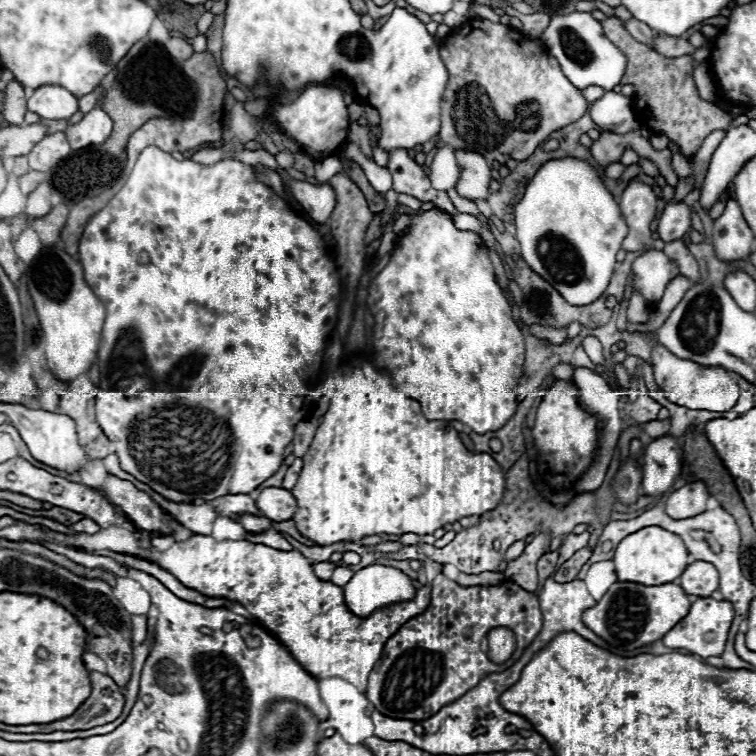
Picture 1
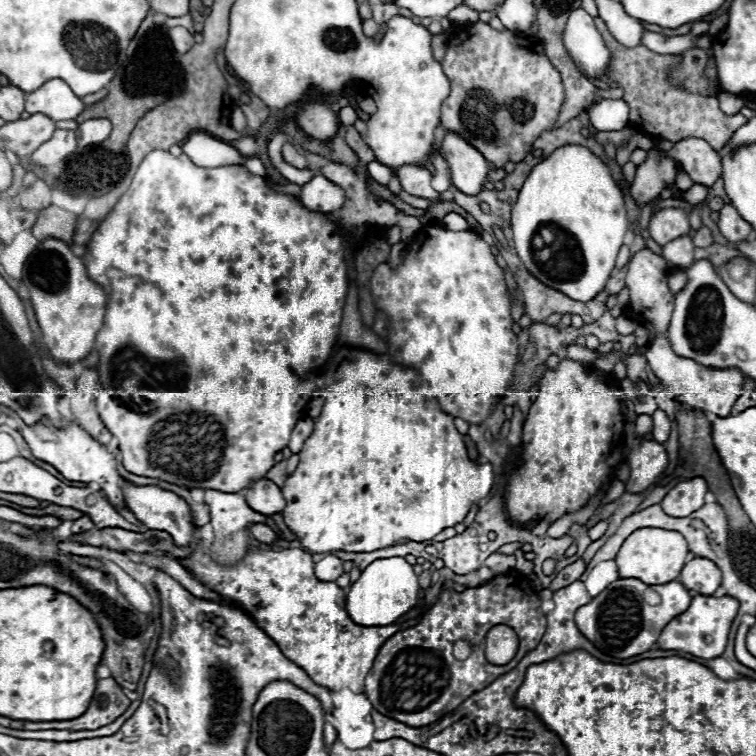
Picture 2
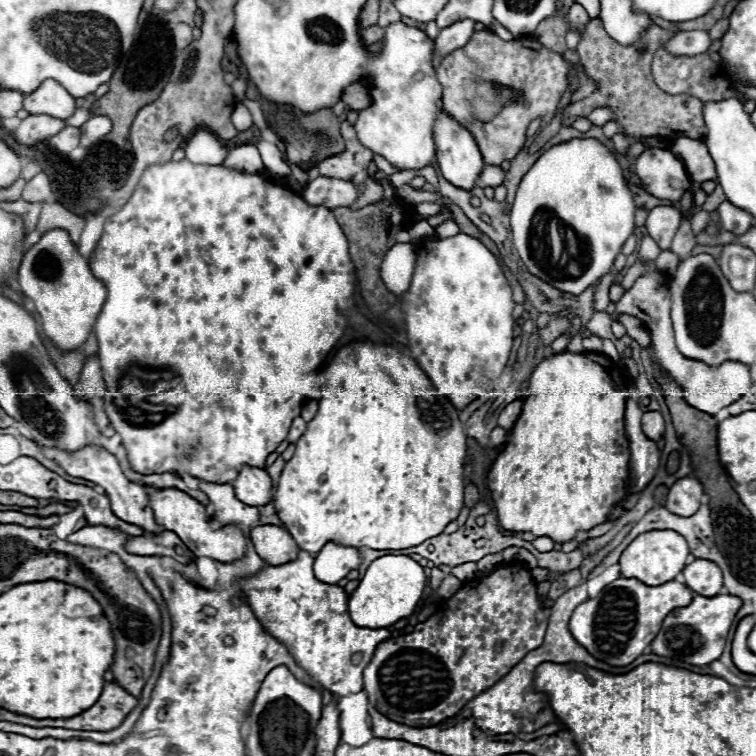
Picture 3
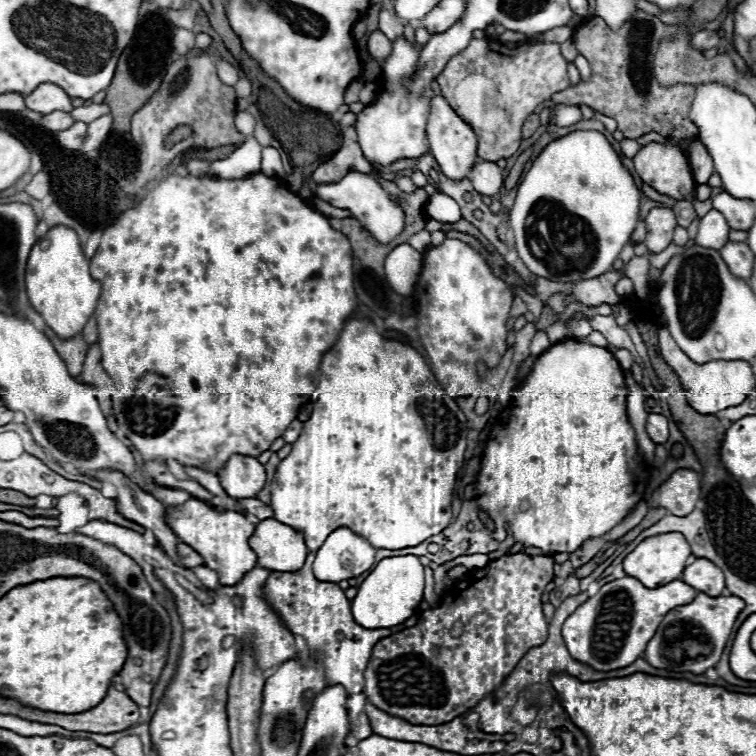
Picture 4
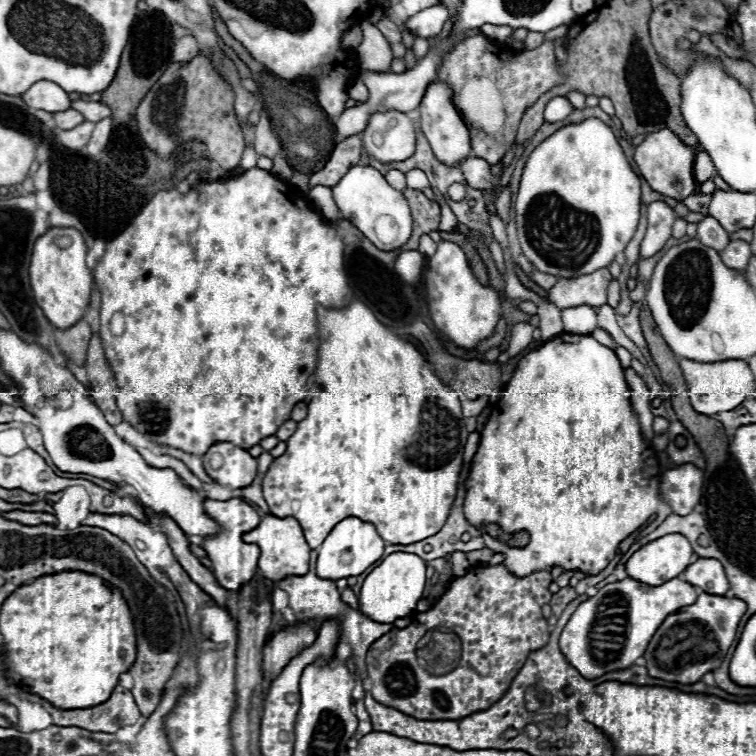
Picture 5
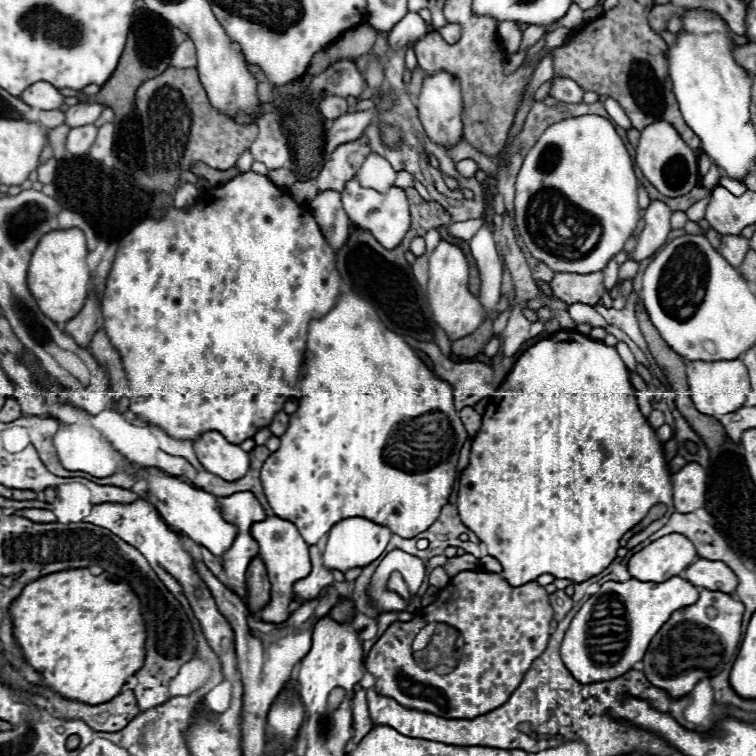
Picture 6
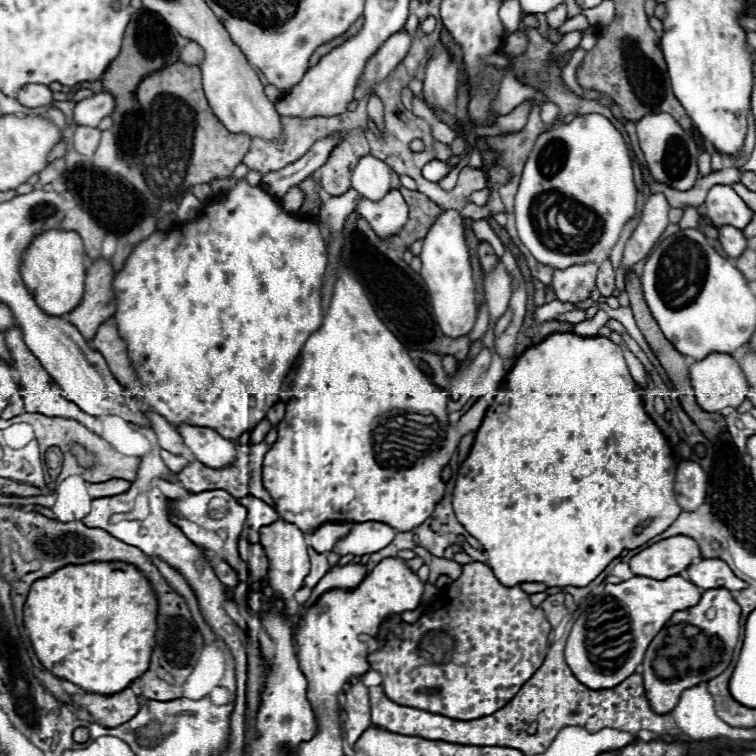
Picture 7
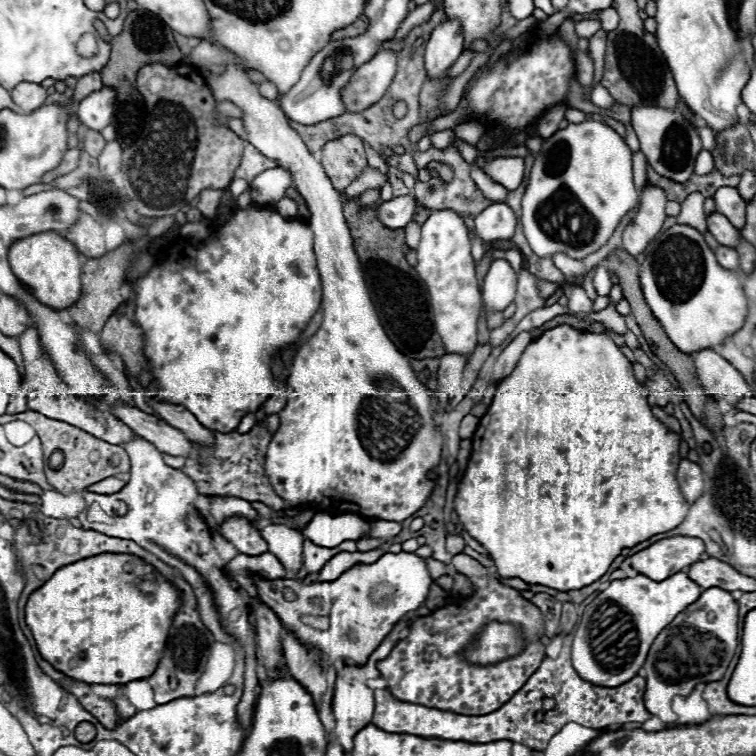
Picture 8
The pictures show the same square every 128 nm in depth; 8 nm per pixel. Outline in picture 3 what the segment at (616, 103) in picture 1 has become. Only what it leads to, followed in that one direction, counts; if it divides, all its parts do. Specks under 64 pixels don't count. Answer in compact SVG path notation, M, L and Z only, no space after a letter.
M596 108L596 110L592 110L592 112L588 114L588 120L590 120L594 126L604 126L606 122L614 120L614 116L612 116L612 112L610 112L608 108Z

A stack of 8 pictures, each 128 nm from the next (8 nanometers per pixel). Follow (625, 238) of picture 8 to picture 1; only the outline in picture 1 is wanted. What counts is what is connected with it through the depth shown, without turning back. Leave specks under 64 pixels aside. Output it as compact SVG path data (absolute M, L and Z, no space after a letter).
M684 202L668 204L658 220L658 238L664 242L672 242L682 238L690 230L690 208Z

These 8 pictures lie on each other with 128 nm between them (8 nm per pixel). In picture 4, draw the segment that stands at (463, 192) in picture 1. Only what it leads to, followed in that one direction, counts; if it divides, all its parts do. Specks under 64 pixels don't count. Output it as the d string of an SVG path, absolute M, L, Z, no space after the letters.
M434 94L430 100L430 112L428 112L428 122L426 122L426 136L430 144L430 152L434 154L436 162L440 164L442 174L446 174L452 180L466 178L472 166L478 162L476 156L476 134L472 128L444 102L442 94Z

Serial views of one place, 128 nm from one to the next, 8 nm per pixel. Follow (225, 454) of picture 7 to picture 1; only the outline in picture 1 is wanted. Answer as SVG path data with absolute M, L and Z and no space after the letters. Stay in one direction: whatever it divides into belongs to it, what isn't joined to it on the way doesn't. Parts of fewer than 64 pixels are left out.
M274 486L260 490L260 494L256 498L256 506L272 522L290 520L296 512L296 500L292 498L292 494L284 488L274 488Z

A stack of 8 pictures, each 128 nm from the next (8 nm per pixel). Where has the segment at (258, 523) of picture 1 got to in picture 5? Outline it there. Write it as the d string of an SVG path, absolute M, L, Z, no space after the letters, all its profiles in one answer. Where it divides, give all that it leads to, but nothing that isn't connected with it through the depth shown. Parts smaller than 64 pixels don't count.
M268 514L262 518L260 526L256 526L256 530L250 530L248 534L244 534L242 540L260 546L262 554L260 554L260 562L258 562L258 572L272 582L280 582L288 576L304 576L308 572L310 546L306 544L302 528L294 518L278 518L278 516Z

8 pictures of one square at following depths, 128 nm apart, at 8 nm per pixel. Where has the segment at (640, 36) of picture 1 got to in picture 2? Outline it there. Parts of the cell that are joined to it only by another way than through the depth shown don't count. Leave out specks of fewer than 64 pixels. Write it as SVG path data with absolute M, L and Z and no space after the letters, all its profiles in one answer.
M644 32L642 44L658 54L674 54L682 56L686 50L698 48L698 36L684 34L684 36L664 36L656 32Z

